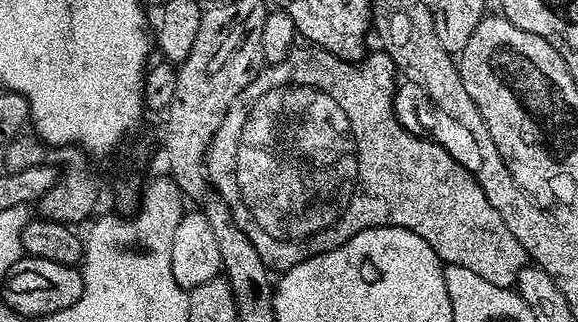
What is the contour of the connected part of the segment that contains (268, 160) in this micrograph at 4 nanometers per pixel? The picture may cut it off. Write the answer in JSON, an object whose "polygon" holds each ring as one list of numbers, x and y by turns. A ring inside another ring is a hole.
{"polygon":[[304,47,291,50,285,60,273,66,266,65,261,70,264,74,279,70,283,78,275,78,275,86,267,86,263,94,255,94,255,98,243,102,243,122,235,130,231,152,241,152,241,168,237,174,245,194,243,202,235,200,231,210,245,236,260,248,259,234,263,230,255,228,255,218,259,226,275,226,279,230,275,234,285,238,287,244,281,251,268,251,267,256,283,272,295,266,296,259,304,261,329,252,357,236,357,232,374,226,396,226,421,236,437,252,440,262,469,268,469,272,481,276,481,280,489,280,489,284,497,284,497,288,514,287,519,273,529,262,525,248,517,244,513,232,505,228,505,220,485,200,485,192,481,192,474,173,457,162,442,145,428,137,404,132,395,105,397,67,392,58,376,50,357,65,346,63,319,47],[293,240,303,242,303,246,289,248]]}

